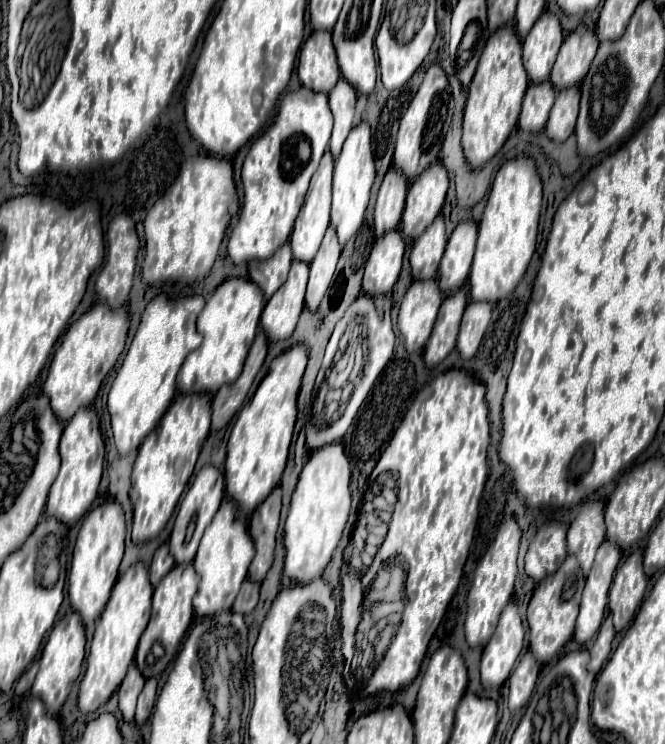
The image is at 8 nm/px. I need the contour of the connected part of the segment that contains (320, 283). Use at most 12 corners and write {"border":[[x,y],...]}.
{"border":[[334,227],[326,229],[308,263],[306,307],[316,311],[332,285],[342,247]]}

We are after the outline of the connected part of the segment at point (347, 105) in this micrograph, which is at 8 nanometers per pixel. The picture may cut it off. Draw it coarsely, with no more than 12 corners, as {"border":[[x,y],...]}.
{"border":[[340,77],[328,93],[334,117],[330,151],[340,155],[354,127],[356,89]]}

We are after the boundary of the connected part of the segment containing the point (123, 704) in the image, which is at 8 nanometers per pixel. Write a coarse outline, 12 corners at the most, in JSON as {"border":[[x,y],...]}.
{"border":[[136,663],[118,687],[120,711],[134,719],[136,697],[144,677]]}

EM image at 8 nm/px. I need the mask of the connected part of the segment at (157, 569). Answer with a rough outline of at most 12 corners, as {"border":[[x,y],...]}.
{"border":[[162,543],[150,563],[150,583],[174,567],[168,543]]}

